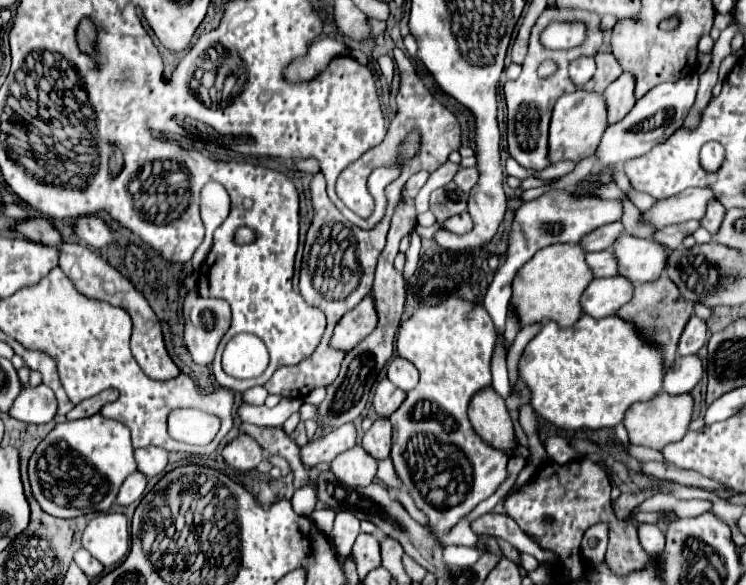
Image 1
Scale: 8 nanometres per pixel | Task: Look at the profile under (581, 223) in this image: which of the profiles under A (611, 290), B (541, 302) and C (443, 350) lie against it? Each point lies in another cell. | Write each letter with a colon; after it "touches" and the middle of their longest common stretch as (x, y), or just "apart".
A: apart
B: touches (531, 258)
C: touches (491, 318)

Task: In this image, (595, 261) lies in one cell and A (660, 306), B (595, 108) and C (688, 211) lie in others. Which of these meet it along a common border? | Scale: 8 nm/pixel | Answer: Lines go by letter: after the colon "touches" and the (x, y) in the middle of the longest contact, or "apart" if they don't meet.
A: apart
B: apart
C: apart

